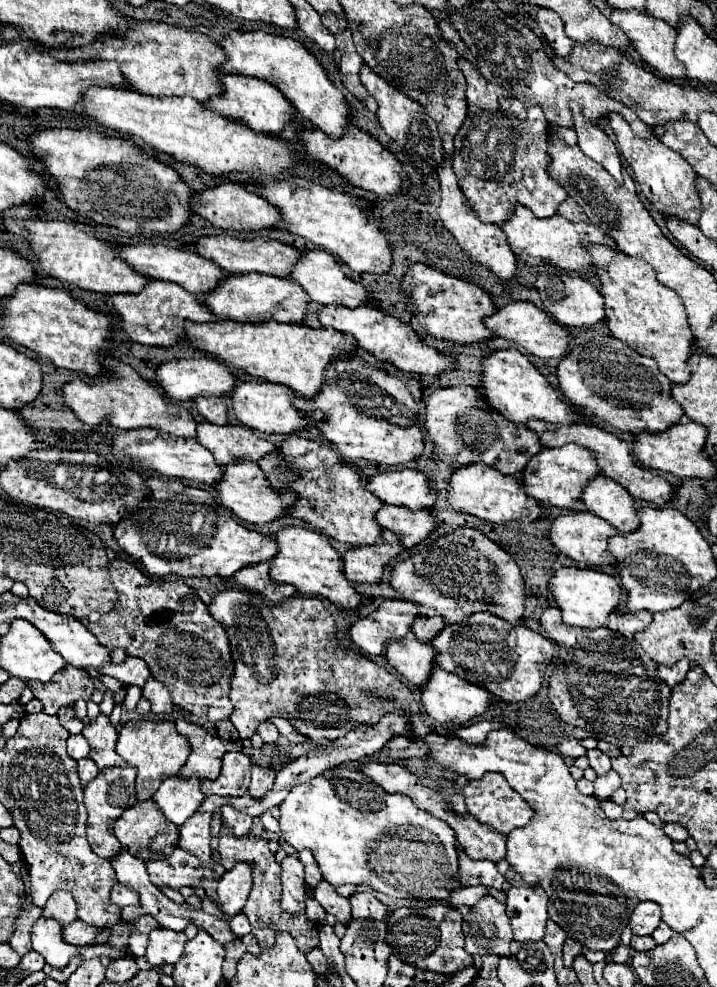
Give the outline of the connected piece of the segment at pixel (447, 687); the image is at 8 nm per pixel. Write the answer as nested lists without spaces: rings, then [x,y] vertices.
[[[434,667],[428,681],[426,681],[426,685],[422,685],[422,689],[420,689],[420,699],[422,699],[424,711],[434,721],[440,721],[440,723],[456,723],[456,721],[466,723],[472,717],[482,715],[486,711],[486,707],[492,701],[492,695],[488,691],[484,691],[482,687],[478,687],[478,685],[472,685],[472,683],[440,669],[440,667]]]

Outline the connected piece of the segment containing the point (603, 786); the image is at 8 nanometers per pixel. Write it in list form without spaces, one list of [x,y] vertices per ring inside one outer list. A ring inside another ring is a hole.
[[[610,769],[608,775],[598,775],[598,777],[596,777],[594,787],[596,787],[596,789],[594,789],[594,795],[596,795],[596,797],[608,799],[608,797],[620,787],[620,775],[618,775],[614,769]]]

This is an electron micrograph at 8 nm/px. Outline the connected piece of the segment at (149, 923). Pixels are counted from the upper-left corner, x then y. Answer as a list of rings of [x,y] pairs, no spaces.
[[[142,915],[142,917],[138,917],[134,923],[130,923],[130,927],[132,927],[132,931],[142,931],[142,933],[150,933],[152,929],[156,929],[156,927],[160,927],[154,919],[150,919],[148,915]]]

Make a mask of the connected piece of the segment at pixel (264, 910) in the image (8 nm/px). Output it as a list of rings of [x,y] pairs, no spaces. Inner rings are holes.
[[[228,827],[220,829],[220,837],[218,837],[218,851],[220,851],[221,865],[226,871],[232,869],[238,861],[246,861],[254,867],[254,885],[252,885],[252,893],[246,901],[246,917],[250,919],[252,925],[252,933],[258,939],[260,947],[270,947],[272,945],[272,931],[288,931],[294,935],[298,947],[308,953],[310,949],[316,947],[316,939],[318,939],[318,931],[316,925],[304,915],[290,915],[280,911],[280,865],[274,859],[274,853],[268,849],[268,841],[264,841],[262,837],[254,837],[252,833],[236,839],[232,835],[232,831]]]

